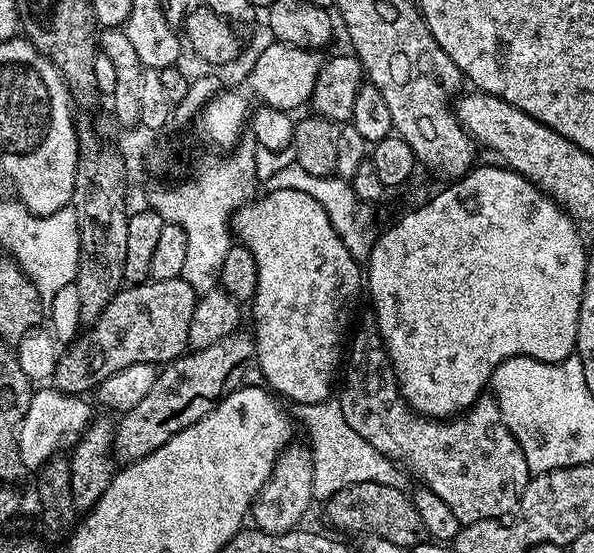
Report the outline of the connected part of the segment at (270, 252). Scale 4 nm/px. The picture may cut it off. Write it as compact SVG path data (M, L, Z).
M272 189L264 198L245 203L234 211L233 224L235 220L235 234L239 237L236 239L256 261L255 296L250 306L255 313L254 357L259 358L262 381L276 395L284 394L300 404L310 404L332 397L331 381L336 381L345 350L347 313L359 290L361 294L361 266L351 259L352 247L335 231L325 208L306 189L295 189Z

